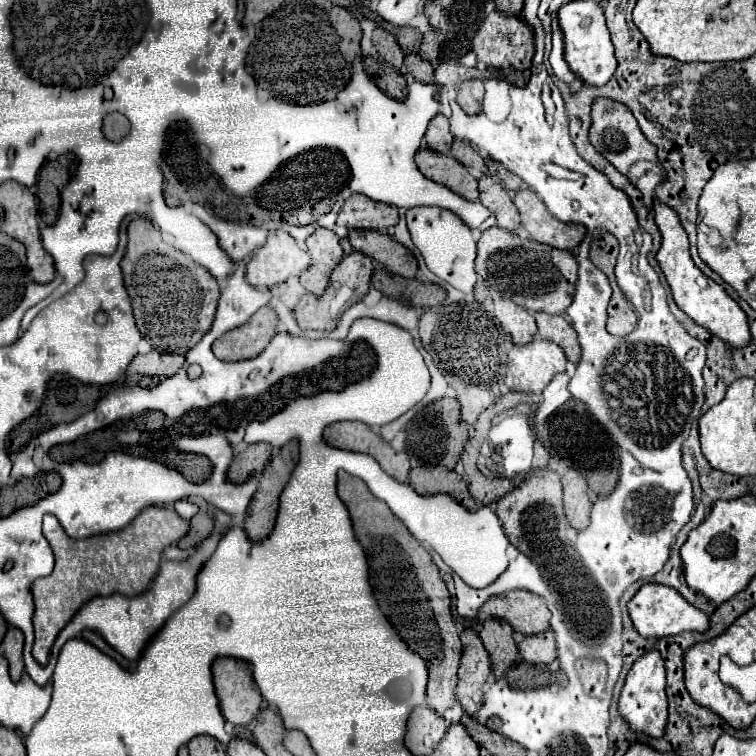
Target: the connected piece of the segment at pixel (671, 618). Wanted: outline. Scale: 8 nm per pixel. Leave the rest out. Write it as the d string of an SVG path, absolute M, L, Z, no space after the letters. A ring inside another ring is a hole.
M658 583L642 585L640 591L628 601L628 613L634 623L634 629L646 639L674 637L684 631L698 631L698 633L708 631L708 617L702 611L692 607L688 601L684 601L684 597L680 597L680 593L676 589L666 587L666 585L658 585Z

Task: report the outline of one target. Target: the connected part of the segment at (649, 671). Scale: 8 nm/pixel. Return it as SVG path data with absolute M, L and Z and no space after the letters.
M656 651L646 653L640 661L636 661L632 665L632 669L628 671L626 683L622 687L620 701L618 701L618 713L632 731L644 733L650 737L664 737L666 723L668 723L668 701L666 701L666 693L664 693L664 683L666 683L664 661L662 661L660 653L656 653Z

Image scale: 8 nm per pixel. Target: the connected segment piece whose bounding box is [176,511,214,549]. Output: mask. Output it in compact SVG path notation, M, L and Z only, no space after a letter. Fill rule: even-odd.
M200 511L190 519L190 531L184 535L184 539L180 539L176 545L180 549L192 549L196 543L200 543L202 539L206 539L214 529L214 519L210 513Z

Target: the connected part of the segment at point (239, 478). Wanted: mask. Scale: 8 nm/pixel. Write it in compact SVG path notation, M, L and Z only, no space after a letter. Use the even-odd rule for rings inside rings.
M268 443L246 445L240 453L234 455L234 461L232 461L230 469L228 469L228 479L230 479L232 483L242 483L242 481L246 481L250 475L256 473L254 459L264 459L264 463L268 463L270 451L272 451L272 447L270 447Z

